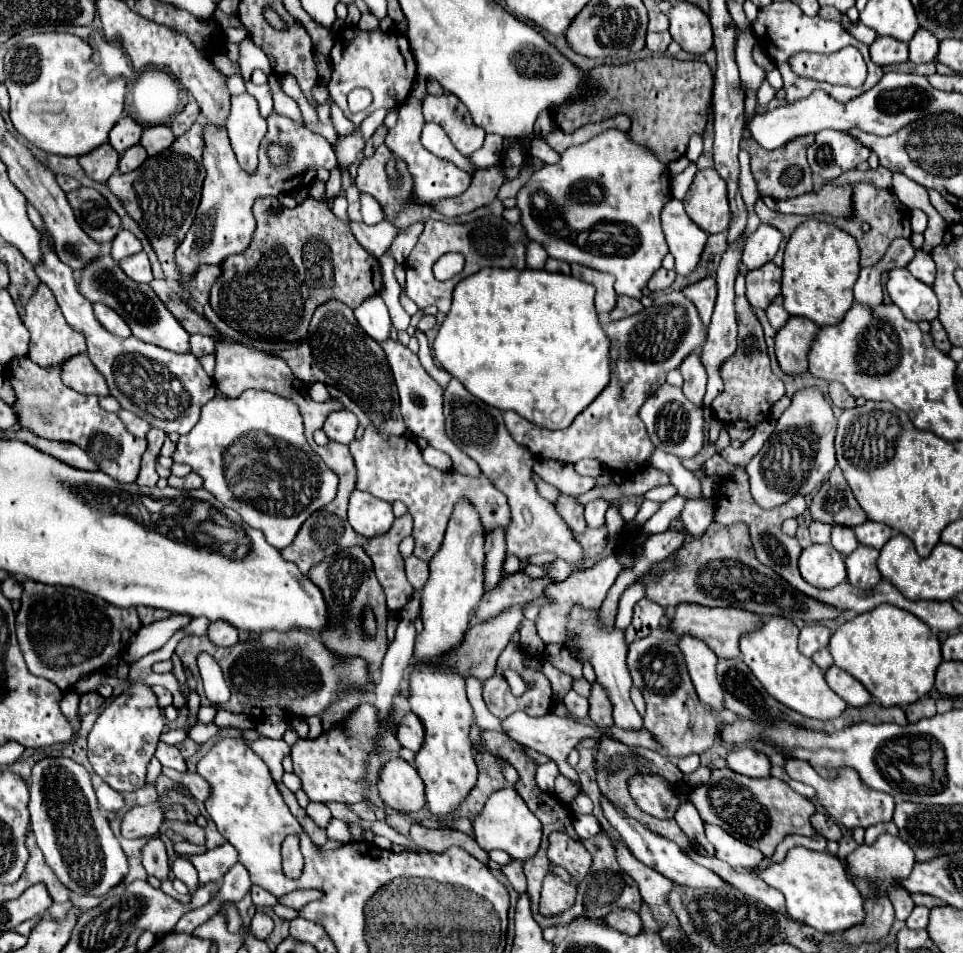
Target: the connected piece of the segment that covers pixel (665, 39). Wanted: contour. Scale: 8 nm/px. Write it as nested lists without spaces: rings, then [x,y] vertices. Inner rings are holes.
[[[668,31],[664,33],[648,33],[646,35],[646,47],[654,53],[664,53],[668,49],[668,45],[672,43],[672,37]]]

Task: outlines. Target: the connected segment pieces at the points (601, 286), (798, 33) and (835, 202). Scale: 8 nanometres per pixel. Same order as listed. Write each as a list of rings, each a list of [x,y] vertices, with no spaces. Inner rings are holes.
[[[572,263],[572,275],[576,279],[588,281],[596,287],[596,309],[602,317],[606,317],[616,305],[616,291],[614,291],[614,277],[604,271],[596,271],[578,263]]]
[[[784,1],[784,3],[772,3],[770,7],[764,7],[760,9],[758,13],[758,19],[752,27],[756,39],[758,39],[758,45],[770,55],[770,59],[776,63],[776,67],[780,69],[782,73],[782,79],[784,79],[784,89],[786,89],[786,99],[788,101],[796,101],[796,99],[802,99],[802,97],[808,97],[814,89],[824,89],[828,95],[832,95],[836,101],[850,101],[858,95],[862,95],[864,91],[872,89],[880,79],[882,79],[882,67],[878,67],[876,63],[872,63],[870,59],[870,53],[868,53],[868,45],[856,41],[852,35],[846,33],[846,29],[838,23],[838,21],[826,21],[822,17],[808,17],[802,13],[802,9],[792,3],[792,1]],[[842,47],[856,47],[866,65],[868,65],[868,77],[864,81],[862,87],[858,89],[852,89],[852,87],[840,87],[840,85],[830,85],[830,83],[820,83],[820,81],[812,81],[812,79],[804,79],[804,77],[798,77],[790,65],[788,65],[788,59],[794,55],[794,53],[800,53],[800,51],[810,51],[810,53],[834,53],[834,51],[840,51]]]
[[[824,185],[818,193],[806,193],[800,197],[776,201],[780,213],[810,215],[810,213],[828,213],[834,217],[852,215],[852,187],[834,187]]]

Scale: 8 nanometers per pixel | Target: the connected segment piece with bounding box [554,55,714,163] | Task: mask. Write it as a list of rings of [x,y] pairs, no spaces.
[[[664,55],[622,65],[598,65],[590,71],[590,77],[598,87],[592,97],[554,109],[554,119],[564,133],[574,133],[582,125],[624,113],[632,121],[630,139],[652,149],[664,163],[672,163],[684,155],[692,133],[704,133],[714,85],[712,71],[704,61],[678,61]]]

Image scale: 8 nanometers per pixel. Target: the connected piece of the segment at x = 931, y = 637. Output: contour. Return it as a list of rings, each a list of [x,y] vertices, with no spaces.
[[[878,605],[840,625],[828,645],[834,665],[856,677],[884,707],[916,703],[934,687],[936,667],[942,663],[938,637],[908,611]]]

